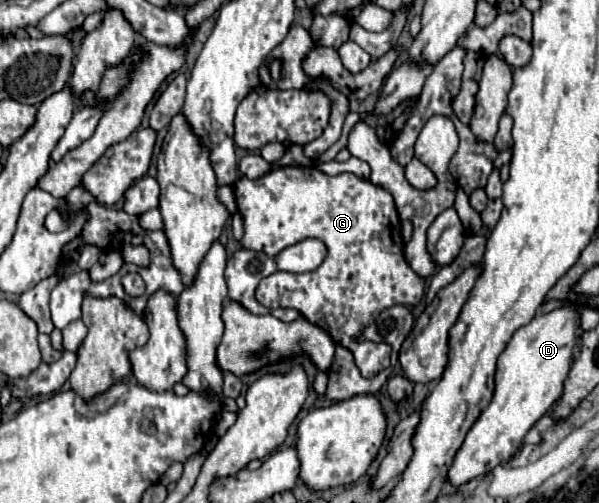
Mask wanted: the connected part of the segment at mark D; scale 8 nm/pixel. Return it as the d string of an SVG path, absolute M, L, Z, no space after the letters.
M561 307L549 315L537 315L513 335L497 361L493 399L467 431L463 445L455 453L447 471L449 485L469 483L471 479L487 475L497 465L505 465L515 457L515 453L523 447L529 429L563 393L563 383L569 375L573 351L581 333L579 313L573 307Z

